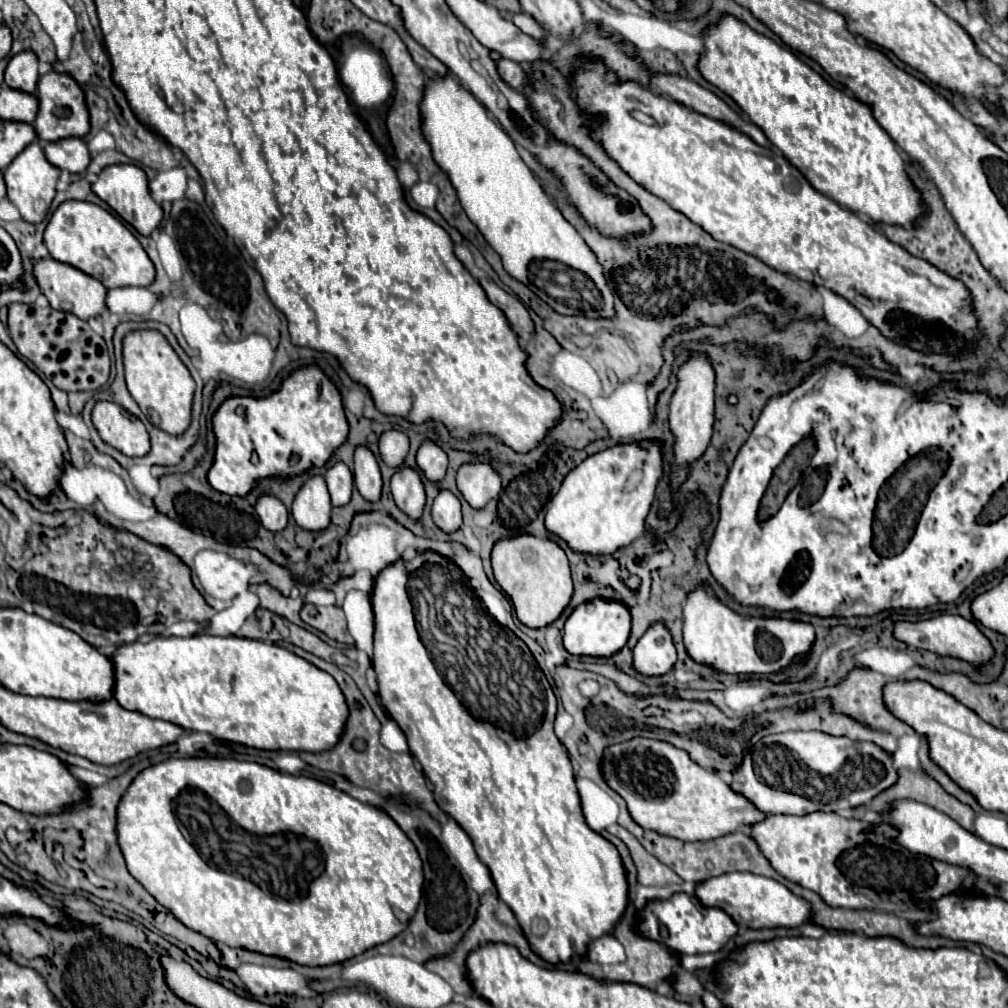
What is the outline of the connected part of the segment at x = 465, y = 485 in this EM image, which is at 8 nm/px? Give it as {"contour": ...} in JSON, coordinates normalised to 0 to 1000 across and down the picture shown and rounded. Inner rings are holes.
{"contour":[[[485,459],[459,461],[453,469],[453,485],[469,505],[477,505],[495,491],[497,475]]]}

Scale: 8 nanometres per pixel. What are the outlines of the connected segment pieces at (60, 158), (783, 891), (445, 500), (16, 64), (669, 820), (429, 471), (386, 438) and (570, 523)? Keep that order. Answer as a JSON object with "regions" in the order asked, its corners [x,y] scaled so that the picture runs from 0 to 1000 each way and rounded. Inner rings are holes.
{"regions":[[[[61,138],[61,142],[45,142],[43,152],[51,164],[68,172],[82,172],[90,160],[82,138]]],[[[717,866],[713,870],[705,870],[693,874],[689,880],[689,888],[699,900],[713,900],[727,910],[731,918],[739,918],[745,922],[767,922],[767,920],[795,920],[803,916],[803,896],[799,892],[791,892],[779,878],[769,872],[749,868],[749,866]]],[[[436,487],[436,491],[430,497],[430,505],[428,505],[430,517],[432,521],[439,527],[439,529],[451,529],[457,523],[457,499],[455,495],[447,489],[447,487]]],[[[21,51],[21,55],[15,55],[9,61],[5,68],[7,86],[33,94],[37,88],[37,80],[39,80],[37,57],[31,51]]],[[[632,731],[622,737],[606,739],[600,743],[596,765],[604,781],[622,795],[630,816],[676,834],[717,830],[761,811],[741,791],[717,777],[709,765],[693,761],[680,745],[660,735]]],[[[422,439],[414,449],[414,463],[426,477],[436,479],[443,467],[443,451],[432,439]]],[[[382,428],[376,436],[376,451],[384,463],[396,465],[406,449],[406,436],[398,428]]],[[[636,438],[626,441],[610,441],[596,449],[582,453],[574,463],[570,463],[559,477],[555,489],[543,499],[541,505],[541,523],[549,531],[557,533],[563,543],[570,549],[580,551],[606,551],[612,545],[634,535],[638,529],[640,513],[650,495],[650,483],[656,475],[658,459],[654,441],[648,438]]]]}

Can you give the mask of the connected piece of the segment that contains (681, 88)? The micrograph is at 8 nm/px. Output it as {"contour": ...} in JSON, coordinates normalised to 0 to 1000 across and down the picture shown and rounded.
{"contour":[[[650,74],[646,80],[646,86],[652,86],[654,92],[668,96],[676,104],[686,106],[688,110],[691,110],[703,118],[717,120],[717,122],[725,124],[727,128],[743,134],[749,142],[753,142],[757,146],[765,146],[765,140],[759,136],[755,126],[751,126],[745,120],[739,120],[719,100],[715,100],[709,92],[691,84],[689,80],[684,80],[684,78],[672,76],[672,74]]]}

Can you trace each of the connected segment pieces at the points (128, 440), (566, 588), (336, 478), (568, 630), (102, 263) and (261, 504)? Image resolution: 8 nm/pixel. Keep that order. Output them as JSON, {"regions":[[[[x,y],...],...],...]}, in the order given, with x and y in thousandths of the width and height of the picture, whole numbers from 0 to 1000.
{"regions":[[[[98,398],[92,406],[92,422],[100,436],[126,453],[142,453],[148,449],[148,432],[140,418],[130,418],[116,400]]],[[[527,531],[497,535],[489,543],[487,559],[489,559],[491,576],[501,586],[501,590],[507,594],[513,614],[525,624],[547,620],[564,600],[566,590],[568,590],[564,557],[559,545],[551,537],[533,535]]],[[[334,459],[324,467],[324,483],[328,489],[328,497],[332,503],[340,503],[348,497],[350,487],[350,471],[342,459]]],[[[590,594],[574,600],[564,614],[561,616],[559,640],[566,650],[584,650],[584,652],[608,652],[624,634],[626,610],[618,598],[608,598],[600,594]]],[[[64,199],[59,203],[47,221],[45,245],[51,257],[72,263],[100,279],[106,287],[146,285],[154,279],[154,265],[134,233],[108,209],[86,199]]],[[[259,493],[255,497],[255,513],[259,517],[259,521],[265,525],[265,527],[281,527],[285,523],[285,505],[283,501],[273,495],[273,493]]]]}

